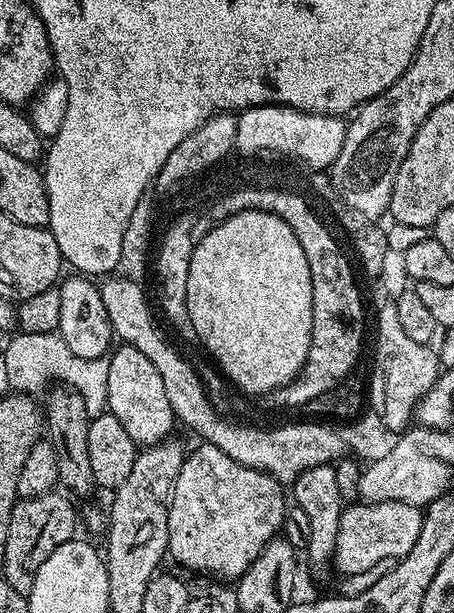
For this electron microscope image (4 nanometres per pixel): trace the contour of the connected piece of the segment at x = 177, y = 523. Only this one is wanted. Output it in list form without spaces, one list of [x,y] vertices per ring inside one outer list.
[[[207,443],[185,456],[178,479],[172,482],[172,500],[168,502],[168,553],[180,565],[197,569],[200,573],[213,573],[216,577],[238,579],[258,559],[260,552],[281,532],[284,522],[286,489],[269,473],[251,469],[218,451]]]

